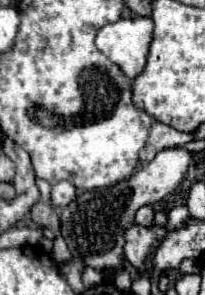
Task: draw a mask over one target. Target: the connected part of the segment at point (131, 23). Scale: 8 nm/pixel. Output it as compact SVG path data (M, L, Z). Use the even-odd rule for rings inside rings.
M126 17L104 25L96 33L96 47L116 63L126 77L134 79L142 73L152 41L154 23L150 17Z

